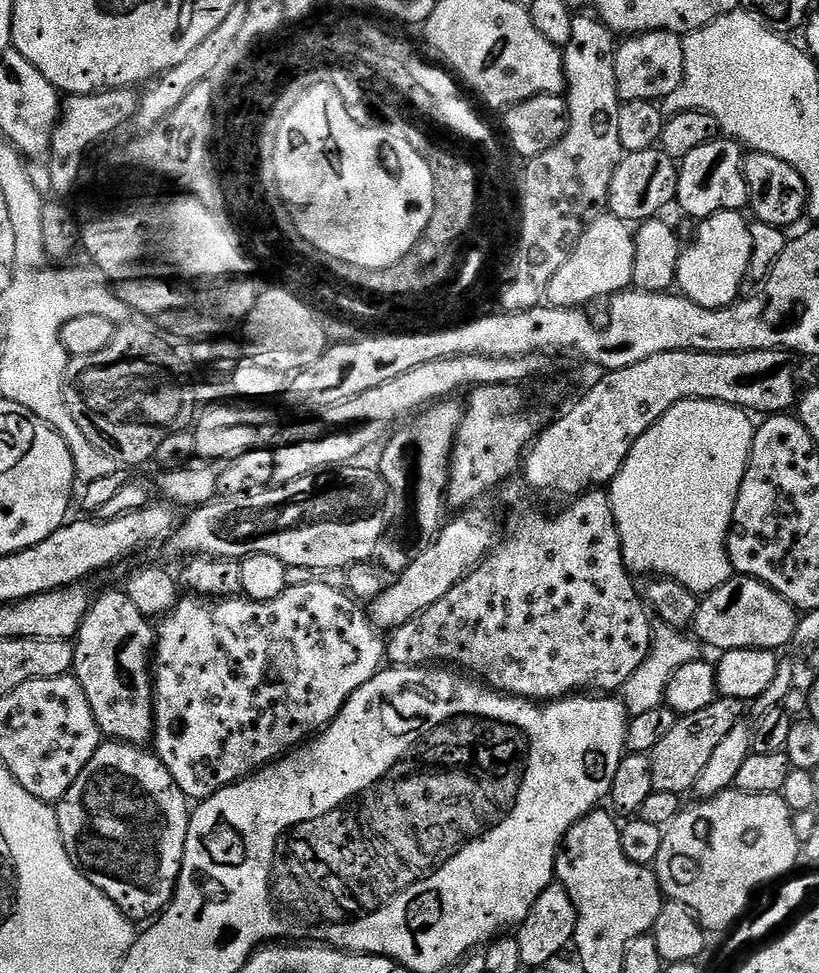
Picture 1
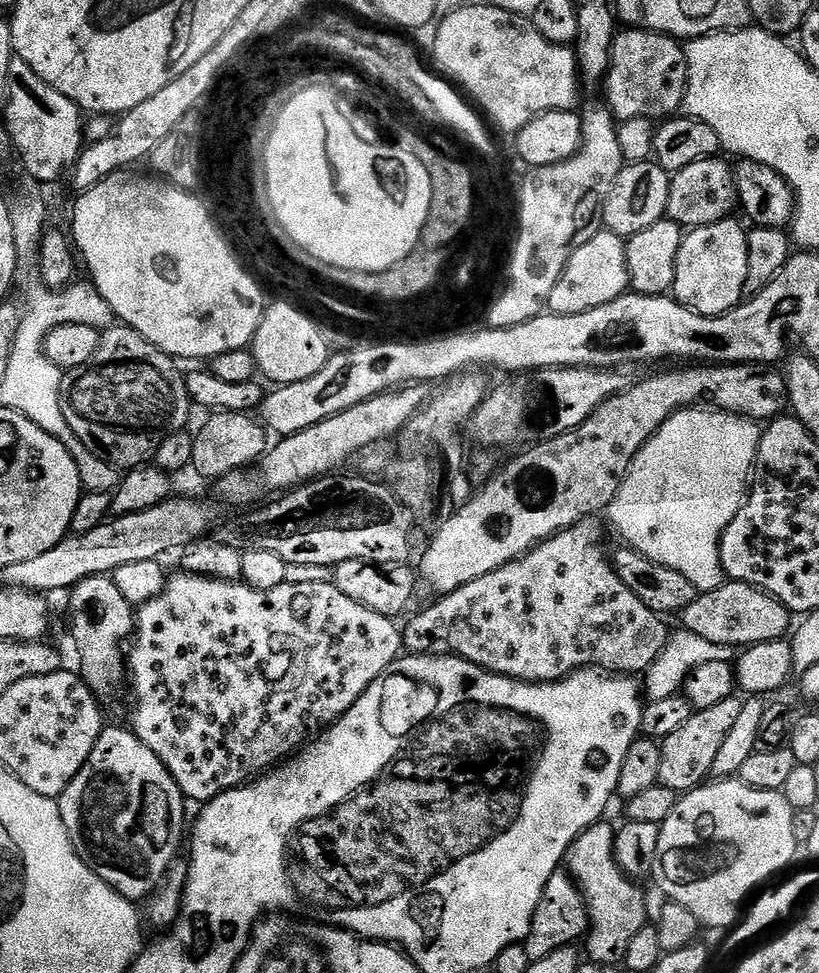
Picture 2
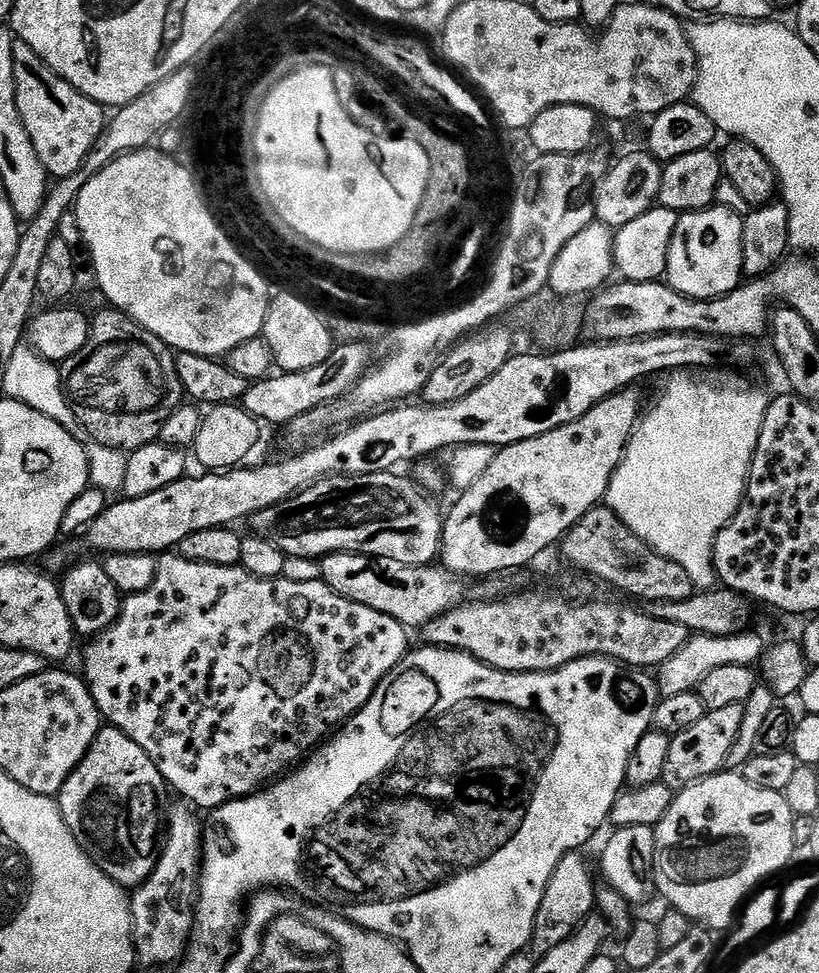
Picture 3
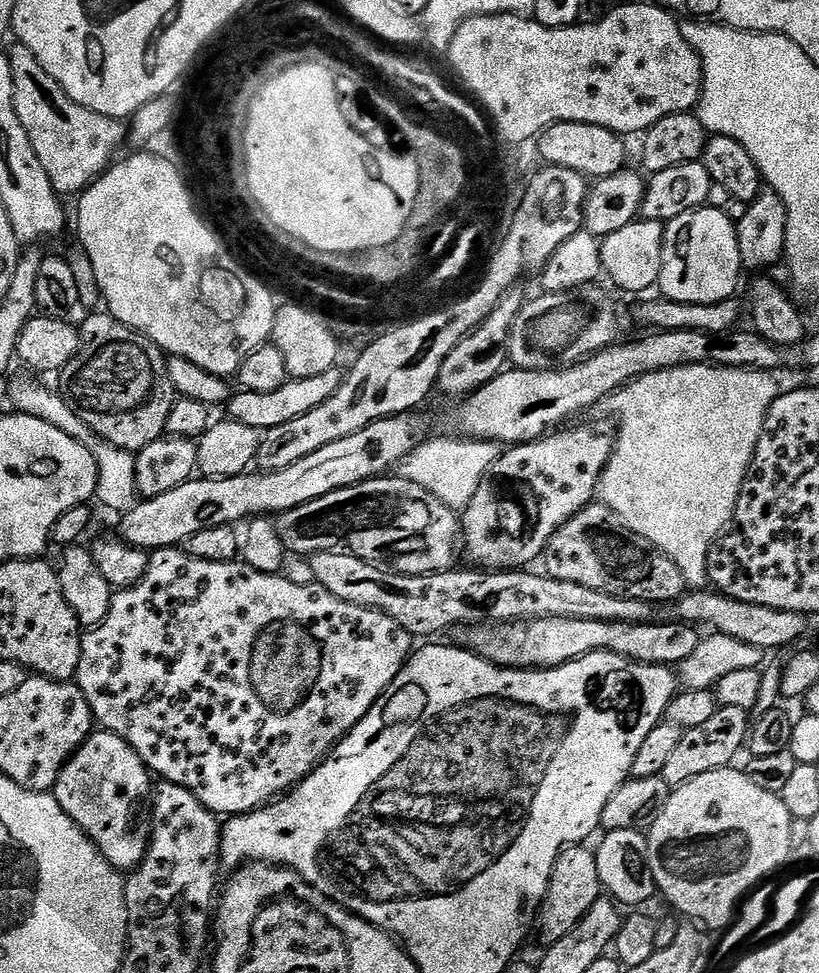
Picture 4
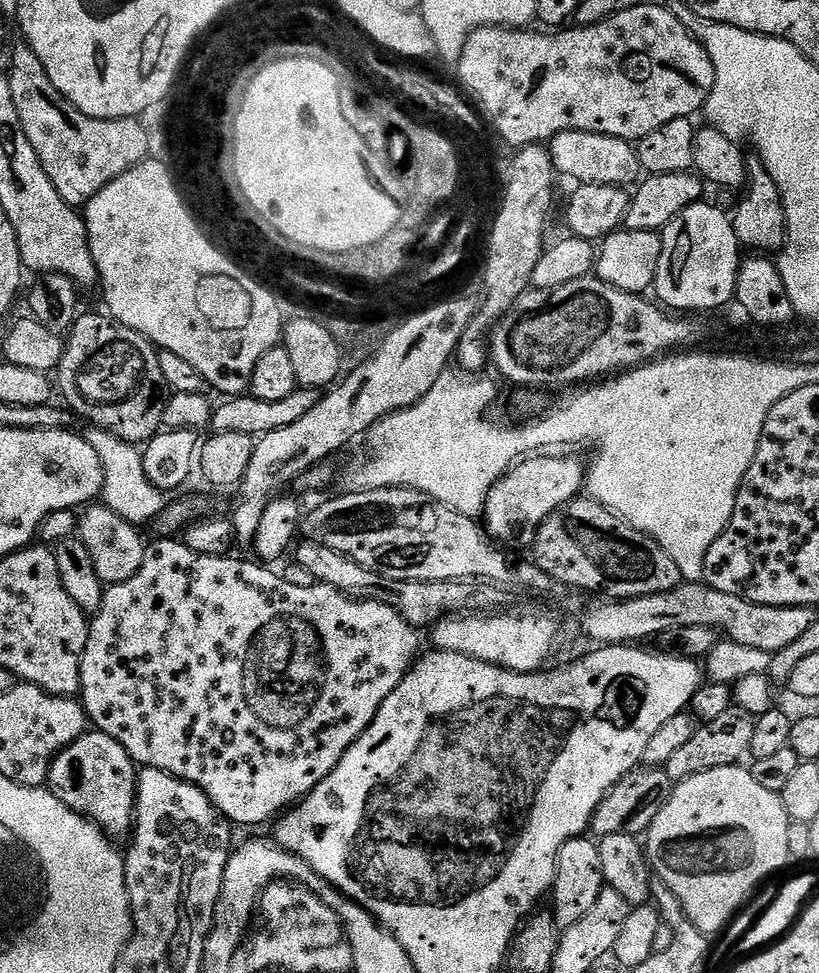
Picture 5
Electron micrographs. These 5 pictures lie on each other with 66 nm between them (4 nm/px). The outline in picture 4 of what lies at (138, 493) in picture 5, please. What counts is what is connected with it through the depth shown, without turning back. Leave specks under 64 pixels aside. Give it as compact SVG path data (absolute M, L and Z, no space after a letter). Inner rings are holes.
M24 380L13 390L12 400L16 403L16 406L14 406L16 412L25 412L28 416L42 418L42 422L50 422L50 426L54 426L58 430L70 434L70 438L74 438L74 442L82 442L82 446L86 446L86 450L90 450L90 454L94 454L94 462L98 466L98 482L96 483L95 494L97 501L101 500L110 511L117 512L117 514L130 511L138 503L135 455L126 450L122 450L118 446L114 446L110 442L106 442L101 436L96 436L94 430L90 430L90 426L86 426L86 422L82 422L82 418L78 418L74 414L74 410L68 407L68 403L64 401L63 395L59 391L51 392L44 384L35 384L32 380Z

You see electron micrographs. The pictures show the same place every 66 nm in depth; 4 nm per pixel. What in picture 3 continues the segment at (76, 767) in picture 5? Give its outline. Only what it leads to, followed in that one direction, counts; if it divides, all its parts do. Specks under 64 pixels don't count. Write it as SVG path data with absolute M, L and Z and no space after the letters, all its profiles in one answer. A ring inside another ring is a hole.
M104 726L94 738L86 758L72 771L70 778L66 778L58 803L66 826L70 826L74 838L84 847L89 858L115 884L125 890L134 890L138 885L144 884L146 878L150 878L156 865L158 845L162 840L160 807L167 796L170 796L168 783L162 778L158 766L154 766L150 754L146 754L138 742L122 734L122 730Z

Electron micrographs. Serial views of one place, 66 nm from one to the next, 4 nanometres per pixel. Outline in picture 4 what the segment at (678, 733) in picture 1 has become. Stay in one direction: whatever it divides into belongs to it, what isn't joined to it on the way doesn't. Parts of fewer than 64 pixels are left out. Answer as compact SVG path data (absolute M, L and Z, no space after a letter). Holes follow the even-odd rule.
M720 706L702 726L685 728L681 731L678 746L670 753L664 767L663 778L671 786L679 786L698 778L698 774L710 774L719 768L729 767L732 759L745 751L750 731L749 709L738 706Z

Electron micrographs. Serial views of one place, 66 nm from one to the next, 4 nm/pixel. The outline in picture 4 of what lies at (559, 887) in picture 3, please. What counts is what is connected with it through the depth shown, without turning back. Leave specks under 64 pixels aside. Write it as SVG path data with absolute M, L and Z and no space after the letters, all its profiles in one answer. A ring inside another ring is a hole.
M569 844L554 862L554 870L550 874L548 889L544 900L540 903L538 913L538 932L544 946L558 943L566 934L570 934L586 918L590 906L602 898L602 885L598 878L598 862L595 851L584 844Z

